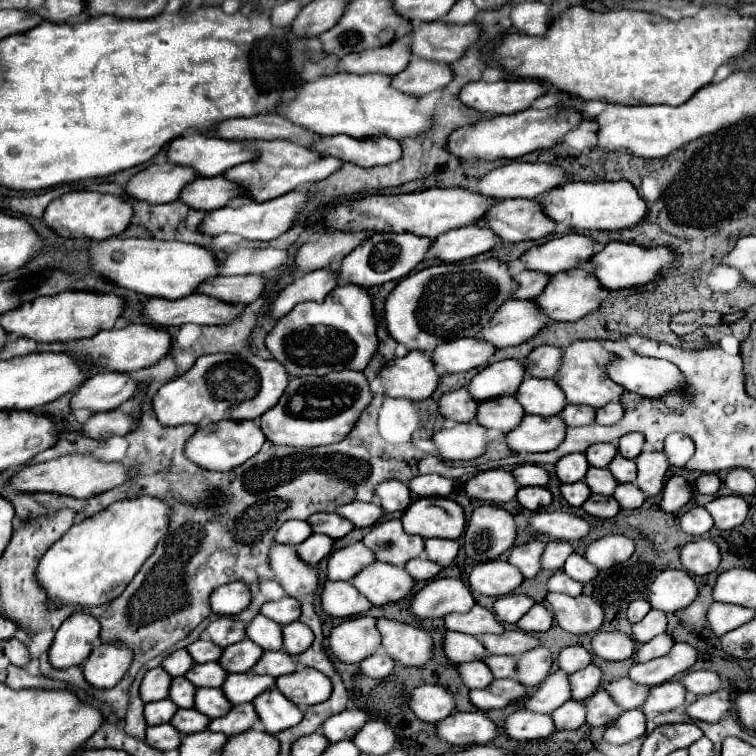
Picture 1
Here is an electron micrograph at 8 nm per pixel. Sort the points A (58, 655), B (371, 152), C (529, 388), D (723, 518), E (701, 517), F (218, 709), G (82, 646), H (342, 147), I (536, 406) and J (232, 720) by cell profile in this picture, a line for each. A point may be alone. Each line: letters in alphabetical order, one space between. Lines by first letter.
A G
B H
C I
D
E
F
J

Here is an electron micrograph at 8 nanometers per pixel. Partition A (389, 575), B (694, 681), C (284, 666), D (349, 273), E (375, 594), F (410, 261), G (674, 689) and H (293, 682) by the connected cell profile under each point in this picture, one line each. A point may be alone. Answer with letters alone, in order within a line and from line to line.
A E
B
C
D F
G
H

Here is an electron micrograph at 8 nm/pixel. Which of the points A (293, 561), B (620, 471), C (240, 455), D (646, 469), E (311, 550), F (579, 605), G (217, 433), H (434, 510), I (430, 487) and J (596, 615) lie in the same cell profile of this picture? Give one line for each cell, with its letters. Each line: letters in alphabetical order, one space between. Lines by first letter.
A
B
C G
D
E
F J
H
I

